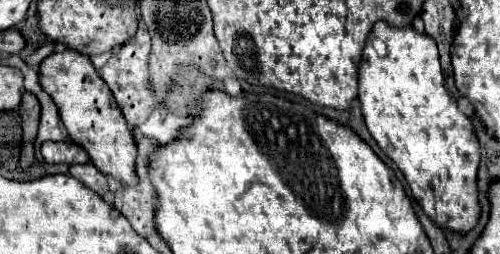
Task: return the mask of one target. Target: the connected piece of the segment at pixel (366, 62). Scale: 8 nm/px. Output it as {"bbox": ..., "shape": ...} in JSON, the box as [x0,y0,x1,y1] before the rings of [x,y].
{"bbox":[359,20,481,234],"shape":[[[381,20],[373,26],[371,32],[387,44],[387,56],[381,58],[375,52],[369,52],[367,46],[359,62],[359,102],[365,124],[375,142],[379,144],[379,148],[403,172],[413,192],[413,198],[423,206],[425,214],[439,226],[465,234],[477,224],[479,218],[477,166],[481,150],[471,120],[465,114],[461,114],[455,98],[445,90],[437,44],[433,42],[433,38],[427,38],[427,34],[415,32],[413,26],[399,28]]]}

